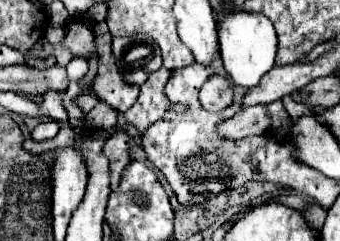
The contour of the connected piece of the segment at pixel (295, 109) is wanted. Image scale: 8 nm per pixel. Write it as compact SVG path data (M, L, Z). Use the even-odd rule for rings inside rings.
M290 95L284 96L281 100L293 122L303 115L310 114L309 109L304 104L295 102Z

